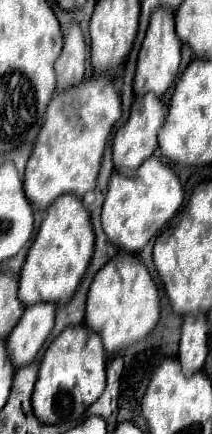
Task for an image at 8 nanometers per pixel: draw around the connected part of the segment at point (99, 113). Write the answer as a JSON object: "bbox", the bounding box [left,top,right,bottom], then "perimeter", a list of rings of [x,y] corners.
{"bbox":[23,76,121,208],"perimeter":[[[93,76],[75,86],[75,90],[67,90],[67,94],[55,94],[47,106],[45,122],[27,162],[23,186],[27,200],[39,208],[47,208],[63,194],[83,198],[83,194],[95,190],[107,138],[119,118],[121,100],[111,78]]]}

